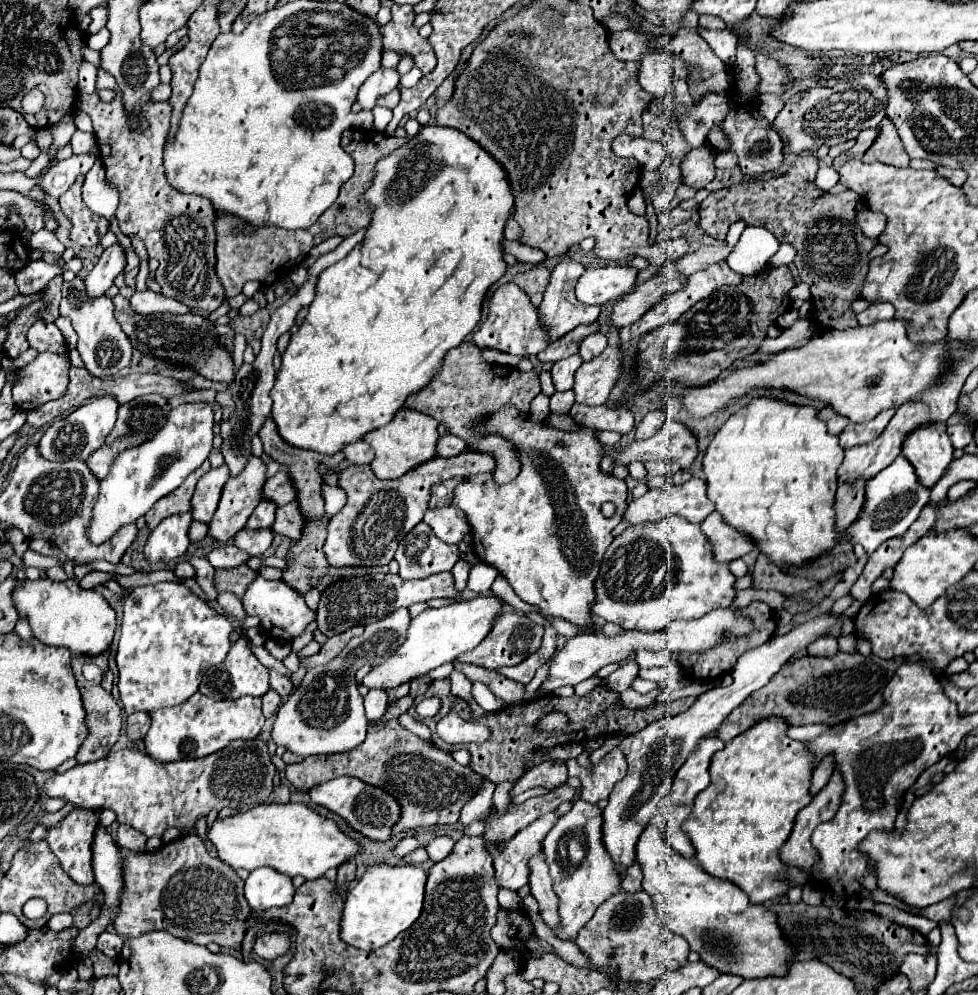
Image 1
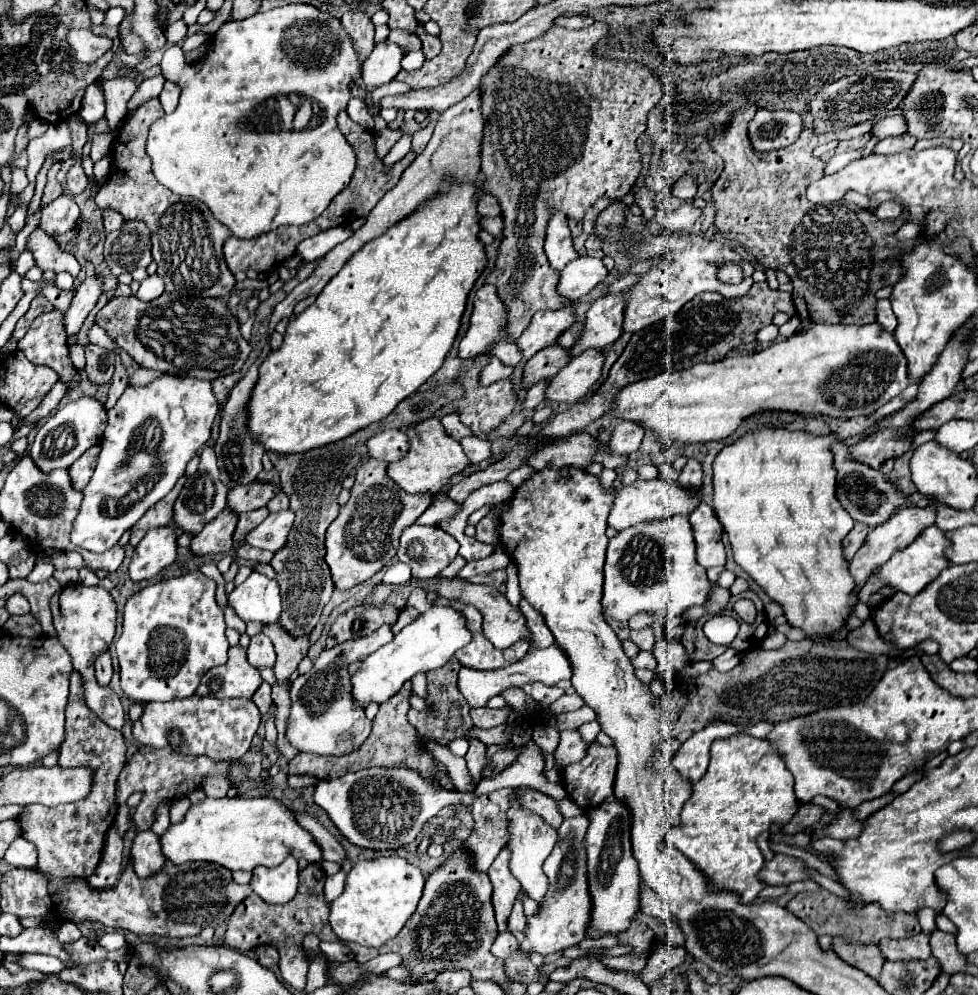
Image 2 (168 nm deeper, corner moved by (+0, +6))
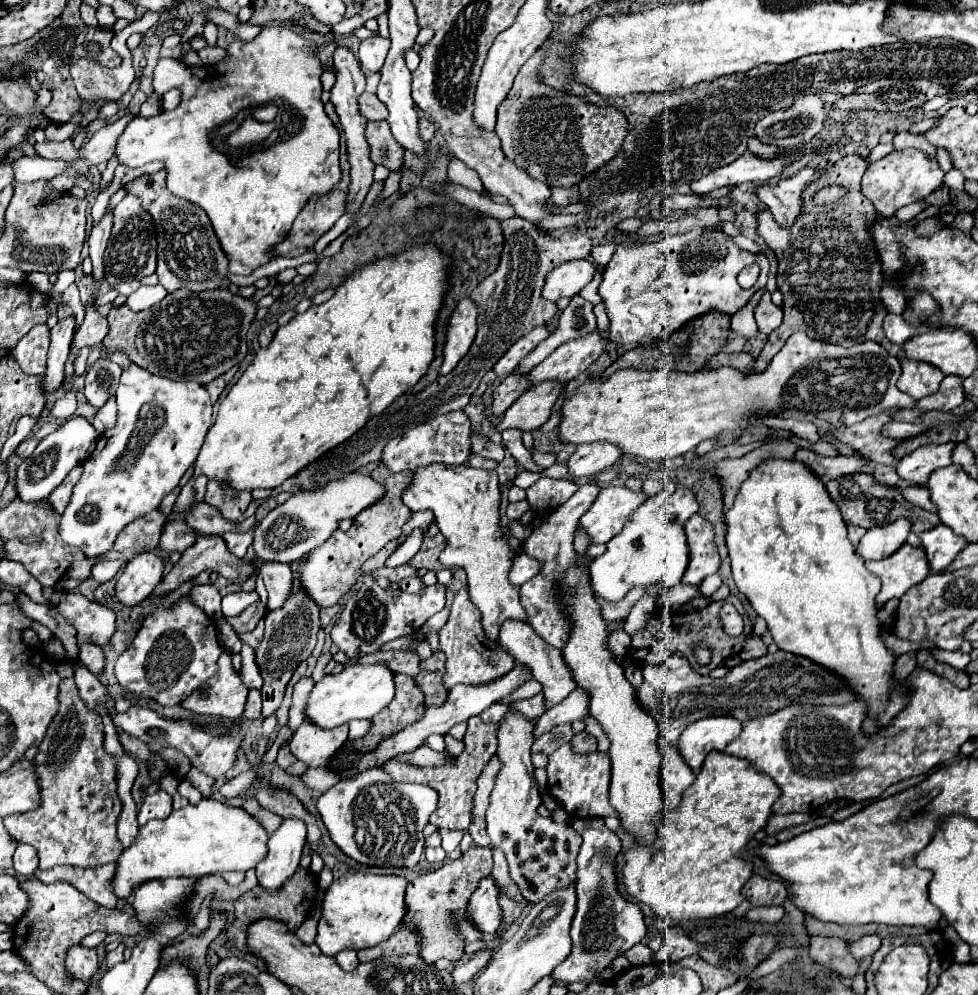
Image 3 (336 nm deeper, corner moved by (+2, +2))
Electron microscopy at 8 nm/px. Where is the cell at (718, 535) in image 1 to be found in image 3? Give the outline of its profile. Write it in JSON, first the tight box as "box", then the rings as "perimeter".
{"box":[682,514,720,584],"perimeter":[[[694,514],[686,524],[686,542],[688,542],[688,570],[684,572],[682,584],[700,584],[706,576],[716,574],[720,568],[720,556],[714,544],[712,524]]]}

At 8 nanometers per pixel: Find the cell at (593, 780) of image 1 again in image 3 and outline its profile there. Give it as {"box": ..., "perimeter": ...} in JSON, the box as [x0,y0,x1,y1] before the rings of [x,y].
{"box":[548,742,616,818],"perimeter":[[[566,742],[562,744],[554,754],[548,756],[548,794],[568,812],[572,818],[606,818],[606,816],[616,816],[616,810],[610,806],[610,756],[602,752],[592,752],[592,754],[578,754],[572,750],[572,744]]]}

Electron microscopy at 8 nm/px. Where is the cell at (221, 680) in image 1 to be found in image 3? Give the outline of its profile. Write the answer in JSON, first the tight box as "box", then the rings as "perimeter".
{"box":[182,652,248,720],"perimeter":[[[222,652],[218,658],[216,674],[200,688],[196,688],[184,702],[182,708],[192,710],[198,716],[236,720],[244,712],[248,688],[234,672],[230,654]]]}

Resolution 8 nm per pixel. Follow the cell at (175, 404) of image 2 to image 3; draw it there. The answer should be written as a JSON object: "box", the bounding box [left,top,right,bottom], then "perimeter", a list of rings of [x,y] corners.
{"box":[58,364,212,556],"perimeter":[[[130,364],[122,372],[120,386],[116,392],[118,402],[118,424],[112,430],[106,430],[96,444],[92,456],[82,464],[84,472],[74,486],[70,504],[66,506],[58,534],[70,546],[80,548],[86,556],[100,556],[108,552],[120,534],[120,530],[134,522],[136,518],[152,512],[158,508],[162,498],[174,490],[184,476],[184,472],[194,464],[200,446],[204,442],[204,434],[212,426],[212,402],[208,392],[198,382],[174,382],[160,374],[150,374],[136,364]]]}

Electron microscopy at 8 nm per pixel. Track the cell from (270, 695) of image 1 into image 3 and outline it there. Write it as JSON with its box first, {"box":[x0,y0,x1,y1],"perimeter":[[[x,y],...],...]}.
{"box":[244,690,262,718],"perimeter":[[[250,690],[248,692],[248,700],[246,700],[246,708],[244,708],[244,718],[260,718],[260,710],[262,710],[262,698],[260,698],[260,690]]]}

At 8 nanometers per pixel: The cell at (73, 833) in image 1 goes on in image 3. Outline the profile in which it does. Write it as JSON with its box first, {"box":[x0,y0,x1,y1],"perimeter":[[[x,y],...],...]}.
{"box":[4,678,124,870],"perimeter":[[[64,678],[60,682],[58,702],[60,708],[56,712],[56,718],[52,718],[52,724],[48,726],[46,736],[38,746],[38,754],[34,756],[34,772],[40,782],[42,806],[38,806],[32,812],[6,816],[4,826],[16,842],[30,844],[38,850],[42,870],[60,864],[92,868],[92,866],[116,862],[124,850],[124,846],[120,846],[120,840],[116,838],[116,820],[122,810],[122,802],[116,794],[116,758],[104,752],[104,744],[102,744],[104,738],[102,718],[96,716],[94,710],[88,710],[84,706],[84,700],[78,696],[74,678]]]}

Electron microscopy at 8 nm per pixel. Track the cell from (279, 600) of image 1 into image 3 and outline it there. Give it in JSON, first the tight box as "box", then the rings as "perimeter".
{"box":[222,592,258,618],"perimeter":[[[236,592],[236,594],[228,594],[222,598],[222,614],[226,618],[230,616],[238,616],[240,612],[244,612],[250,604],[258,602],[258,594],[256,592]]]}

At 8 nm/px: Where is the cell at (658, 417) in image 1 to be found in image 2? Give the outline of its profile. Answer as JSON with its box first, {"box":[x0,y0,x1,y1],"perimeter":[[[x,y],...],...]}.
{"box":[610,422,644,454],"perimeter":[[[618,422],[610,438],[610,448],[614,454],[632,454],[638,450],[644,438],[644,428],[636,422]]]}

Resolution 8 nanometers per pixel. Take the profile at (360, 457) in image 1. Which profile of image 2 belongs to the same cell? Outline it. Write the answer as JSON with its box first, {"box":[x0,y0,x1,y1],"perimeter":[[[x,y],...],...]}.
{"box":[366,430,408,462],"perimeter":[[[384,430],[366,442],[368,456],[384,462],[394,462],[404,456],[408,450],[408,438],[402,430]]]}

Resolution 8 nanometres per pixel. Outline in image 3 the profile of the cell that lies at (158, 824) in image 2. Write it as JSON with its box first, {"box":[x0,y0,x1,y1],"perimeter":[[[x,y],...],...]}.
{"box":[138,790,172,826],"perimeter":[[[164,790],[148,794],[138,812],[138,824],[144,826],[150,820],[162,820],[172,812],[172,796]]]}

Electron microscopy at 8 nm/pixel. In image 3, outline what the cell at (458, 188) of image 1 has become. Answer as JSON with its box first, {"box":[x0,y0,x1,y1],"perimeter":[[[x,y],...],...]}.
{"box":[192,244,448,490],"perimeter":[[[426,244],[426,246],[416,246],[400,252],[394,258],[384,258],[378,260],[372,266],[364,266],[350,274],[336,290],[336,294],[320,304],[320,306],[310,306],[304,314],[294,316],[286,326],[280,326],[274,334],[274,340],[270,342],[268,348],[260,348],[252,360],[252,364],[246,368],[246,372],[240,376],[240,380],[230,388],[228,396],[222,400],[218,408],[218,418],[212,424],[212,428],[206,434],[206,440],[200,448],[200,454],[194,462],[194,474],[192,476],[208,476],[208,480],[218,480],[228,484],[232,490],[254,490],[254,488],[278,488],[282,486],[288,478],[296,476],[304,466],[312,464],[314,460],[322,458],[328,450],[336,448],[338,444],[346,442],[352,434],[356,434],[370,418],[382,414],[398,396],[402,396],[408,388],[412,388],[428,370],[430,362],[434,360],[434,320],[442,308],[442,298],[448,288],[448,256],[440,252],[436,246]]]}

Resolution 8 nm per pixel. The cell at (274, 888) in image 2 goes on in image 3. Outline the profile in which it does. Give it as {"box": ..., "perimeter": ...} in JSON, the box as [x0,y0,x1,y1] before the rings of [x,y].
{"box":[256,818,306,890],"perimeter":[[[298,818],[282,820],[280,828],[268,838],[268,854],[256,866],[260,886],[278,890],[298,868],[306,844],[306,824]]]}

